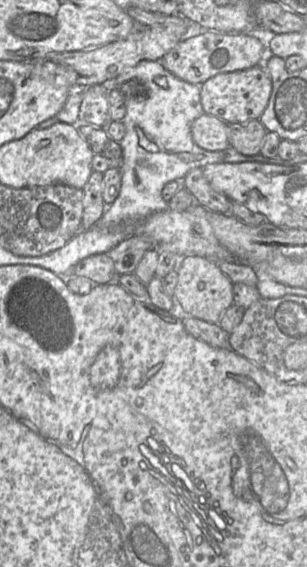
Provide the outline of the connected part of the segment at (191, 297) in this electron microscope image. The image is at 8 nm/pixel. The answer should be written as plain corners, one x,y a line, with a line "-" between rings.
185,256
180,258
177,265
178,280
174,298
192,317
218,323
224,312
233,302
233,283
221,271
218,264
200,256

